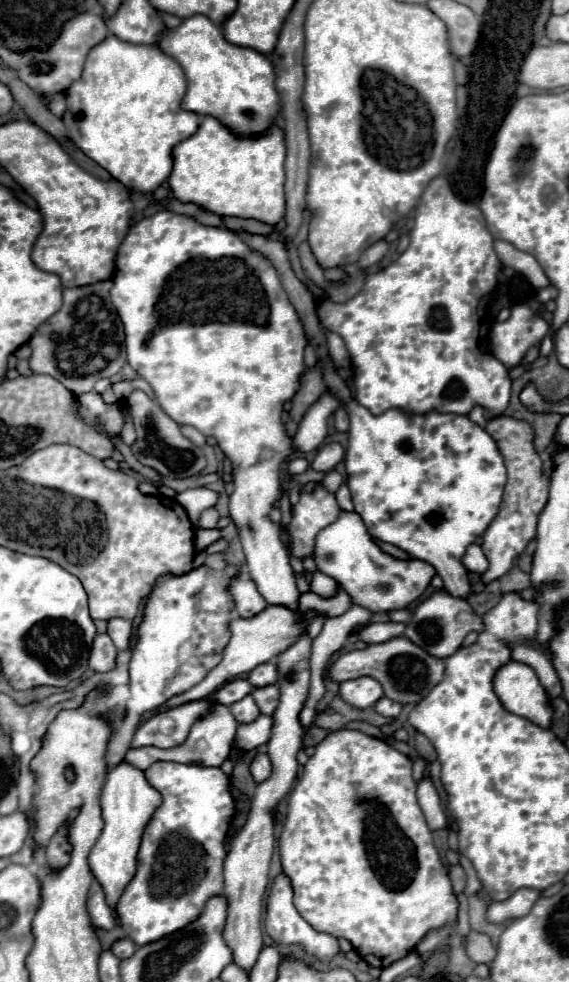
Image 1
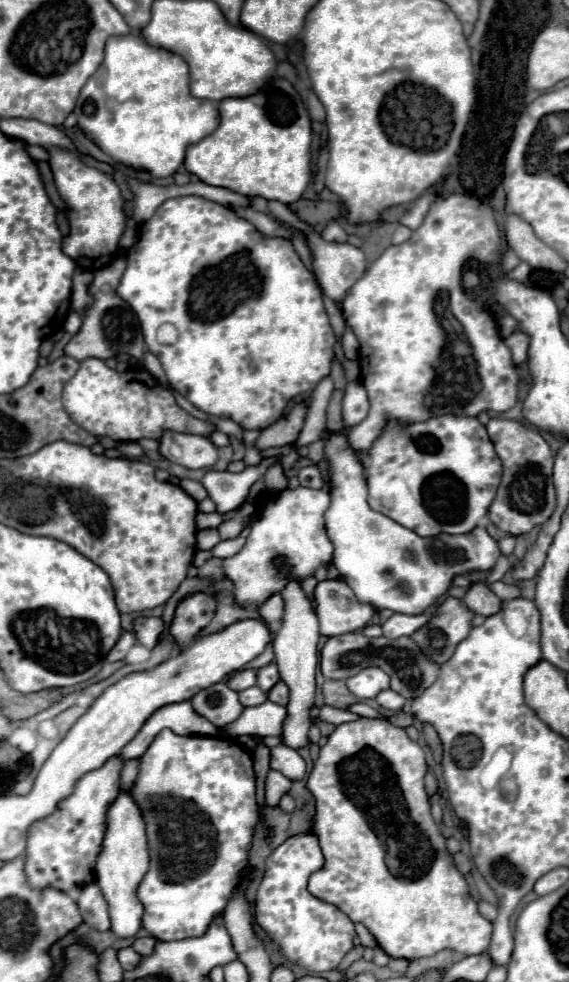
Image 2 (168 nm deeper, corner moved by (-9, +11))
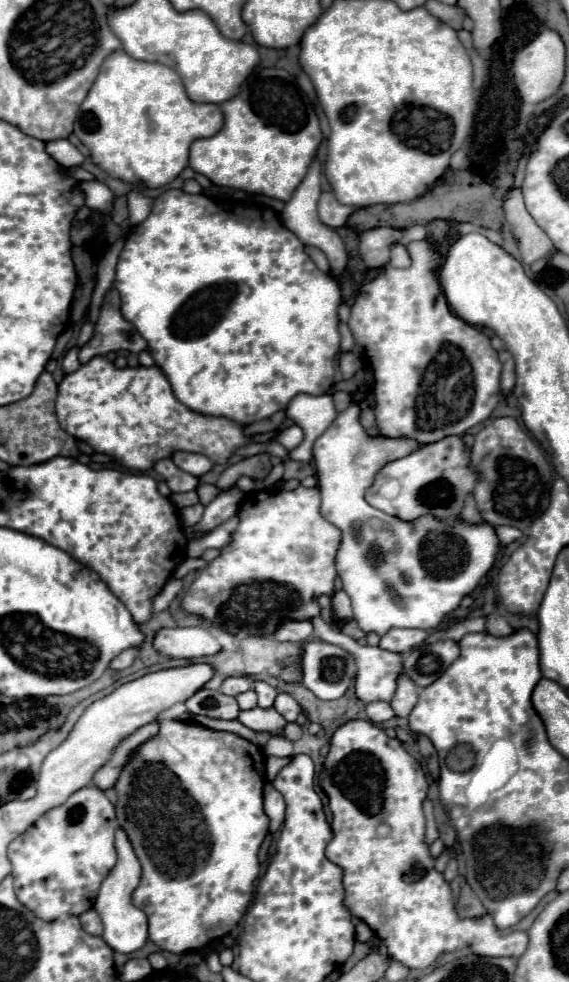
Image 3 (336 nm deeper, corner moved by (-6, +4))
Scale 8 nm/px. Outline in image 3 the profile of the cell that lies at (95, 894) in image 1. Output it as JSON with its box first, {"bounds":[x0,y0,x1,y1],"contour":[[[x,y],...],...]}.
{"bounds":[79,909,103,935],"contour":[[[95,909],[85,911],[83,915],[79,915],[79,919],[81,919],[81,925],[87,933],[91,933],[91,935],[101,935],[103,933],[103,923],[101,923],[99,915],[95,913]]]}

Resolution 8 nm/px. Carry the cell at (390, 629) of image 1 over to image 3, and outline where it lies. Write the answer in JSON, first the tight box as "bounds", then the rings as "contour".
{"bounds":[379,629,427,653],"contour":[[[391,629],[387,635],[381,637],[379,647],[395,653],[409,651],[411,647],[423,643],[427,639],[427,631],[423,629]]]}

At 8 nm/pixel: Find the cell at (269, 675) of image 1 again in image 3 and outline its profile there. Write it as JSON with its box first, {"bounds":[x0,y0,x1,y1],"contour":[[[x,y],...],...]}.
{"bounds":[255,681,279,709],"contour":[[[257,681],[255,683],[255,691],[259,695],[259,707],[261,709],[271,709],[273,707],[273,701],[275,701],[275,697],[277,697],[279,691],[275,687],[263,683],[263,681]]]}

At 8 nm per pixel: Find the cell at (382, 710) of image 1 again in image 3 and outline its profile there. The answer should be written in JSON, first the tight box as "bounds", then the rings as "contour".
{"bounds":[365,701,395,723],"contour":[[[383,701],[369,703],[369,705],[365,707],[365,713],[367,713],[369,721],[373,721],[373,723],[383,723],[383,721],[387,721],[387,719],[395,717],[395,713],[393,713],[391,705],[389,705],[389,703],[383,703]]]}

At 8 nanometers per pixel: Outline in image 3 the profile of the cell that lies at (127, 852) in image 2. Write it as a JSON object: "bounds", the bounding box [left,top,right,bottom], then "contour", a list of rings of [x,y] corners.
{"bounds":[95,829,147,953],"contour":[[[117,829],[115,833],[115,849],[117,849],[119,859],[99,889],[95,911],[99,913],[103,921],[103,927],[105,927],[103,939],[107,941],[107,945],[117,953],[133,953],[147,943],[147,915],[131,903],[131,893],[139,885],[139,879],[141,879],[141,865],[123,829]]]}

